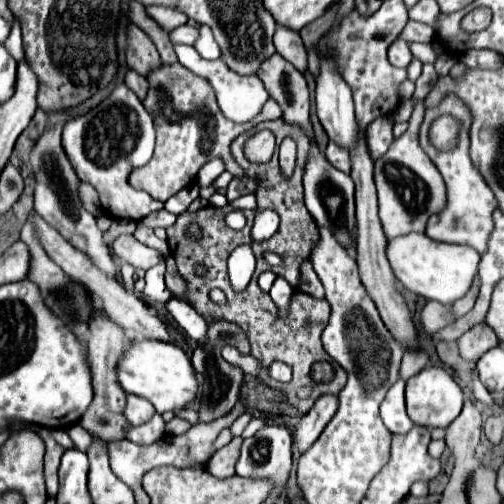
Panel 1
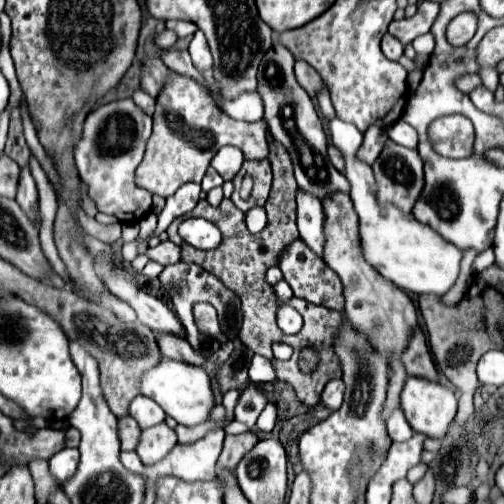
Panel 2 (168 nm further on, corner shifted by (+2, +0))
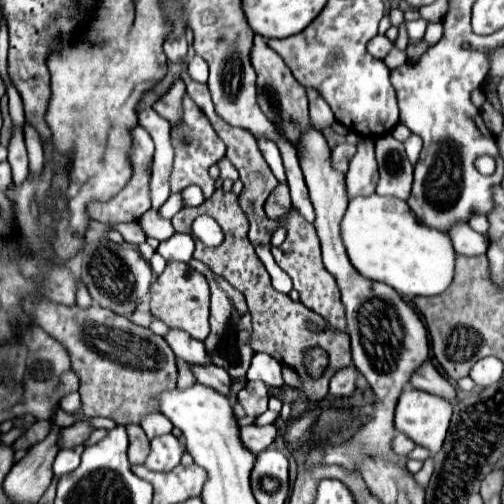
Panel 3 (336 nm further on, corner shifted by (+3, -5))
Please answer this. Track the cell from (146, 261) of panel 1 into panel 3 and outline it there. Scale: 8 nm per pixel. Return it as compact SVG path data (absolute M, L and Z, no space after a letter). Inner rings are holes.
M174 233L170 239L158 245L158 253L166 261L184 261L188 263L194 253L194 237L190 233Z

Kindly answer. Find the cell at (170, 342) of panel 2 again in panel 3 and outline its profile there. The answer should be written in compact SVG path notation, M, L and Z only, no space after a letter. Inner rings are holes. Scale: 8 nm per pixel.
M196 365L196 367L192 367L192 371L194 371L198 383L208 385L208 387L216 389L218 393L230 397L232 379L230 379L230 375L228 375L224 369L216 367L216 365L210 365L210 367L198 367L198 365Z

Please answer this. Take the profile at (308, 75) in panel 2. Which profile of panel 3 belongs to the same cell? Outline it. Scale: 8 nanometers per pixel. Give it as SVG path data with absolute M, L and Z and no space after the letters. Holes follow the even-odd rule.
M308 89L308 101L310 101L310 123L312 123L314 129L322 131L336 121L328 103L324 103L322 97L316 91Z

